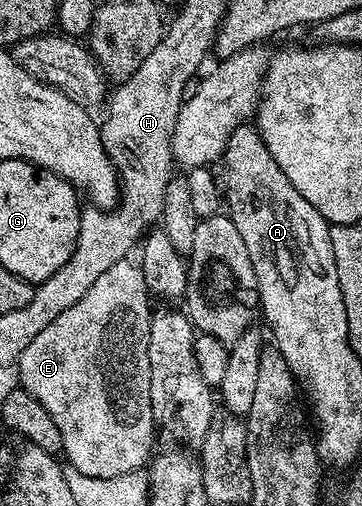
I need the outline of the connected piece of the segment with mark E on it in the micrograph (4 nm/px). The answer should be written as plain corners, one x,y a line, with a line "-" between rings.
133,260
108,267
84,299
56,315
20,355
21,388
40,399
60,427
61,452
76,471
112,479
143,468
155,452
154,408
148,371
151,294

